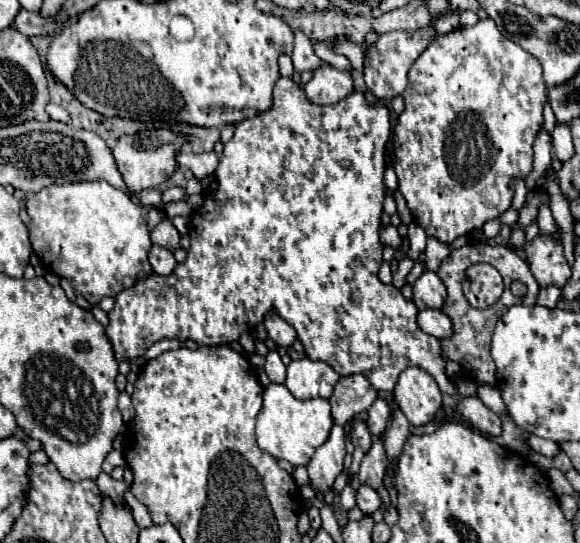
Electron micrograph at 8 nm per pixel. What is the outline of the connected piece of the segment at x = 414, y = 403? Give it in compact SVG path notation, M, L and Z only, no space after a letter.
M409 366L401 372L393 396L413 426L431 422L441 408L441 390L437 382L417 366Z

